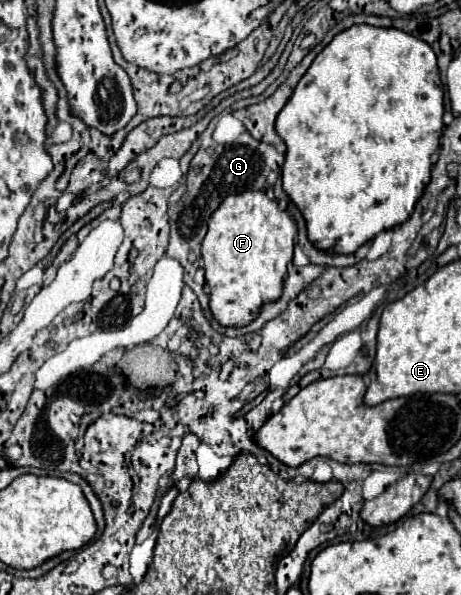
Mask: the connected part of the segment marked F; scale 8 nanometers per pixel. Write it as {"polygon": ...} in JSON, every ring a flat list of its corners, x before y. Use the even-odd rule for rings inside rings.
{"polygon":[[244,191,240,195,228,195,222,201,222,205,212,213,212,217,208,221,208,233,206,233,204,243,202,243,202,259,204,259,204,271,206,271,206,285,210,287,210,311,214,315,214,319,222,327,244,327,244,325,248,325,250,321,254,321,258,317,262,305,280,299,280,295,282,295,282,281,284,281,284,275,286,275,286,267,288,267,288,263,292,263,294,237,296,237,296,223,288,217,286,211,280,211,278,205,276,205,276,201,268,199,264,191]]}

